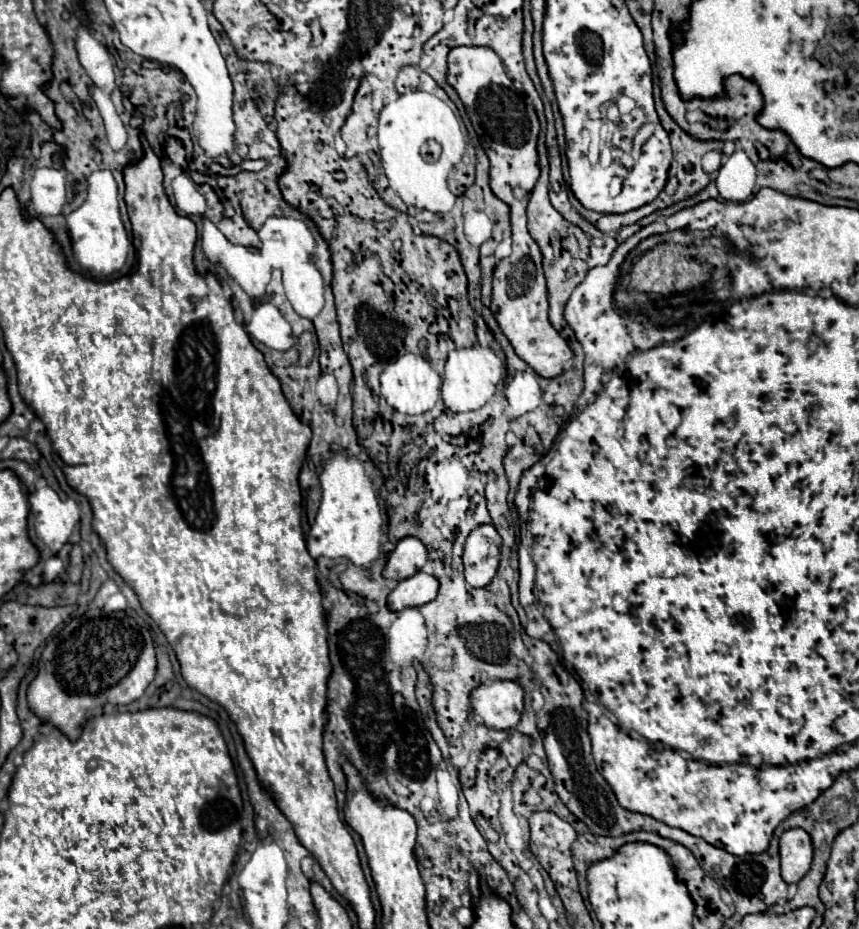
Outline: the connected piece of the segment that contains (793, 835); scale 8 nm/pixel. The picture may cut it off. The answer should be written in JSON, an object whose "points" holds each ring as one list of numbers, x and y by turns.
{"points":[[788,829,780,837,782,879,798,883,812,865,812,841,804,829]]}

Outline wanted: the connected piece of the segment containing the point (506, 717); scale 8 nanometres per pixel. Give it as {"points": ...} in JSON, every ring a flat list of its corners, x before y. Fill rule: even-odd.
{"points":[[492,681,472,689,474,717,492,729,512,729,524,711,524,691,516,681]]}

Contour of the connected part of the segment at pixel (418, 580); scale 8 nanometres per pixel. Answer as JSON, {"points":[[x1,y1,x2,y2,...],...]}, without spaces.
{"points":[[424,571,400,581,388,595,388,609,402,611,406,607,420,607,438,595,438,579]]}

